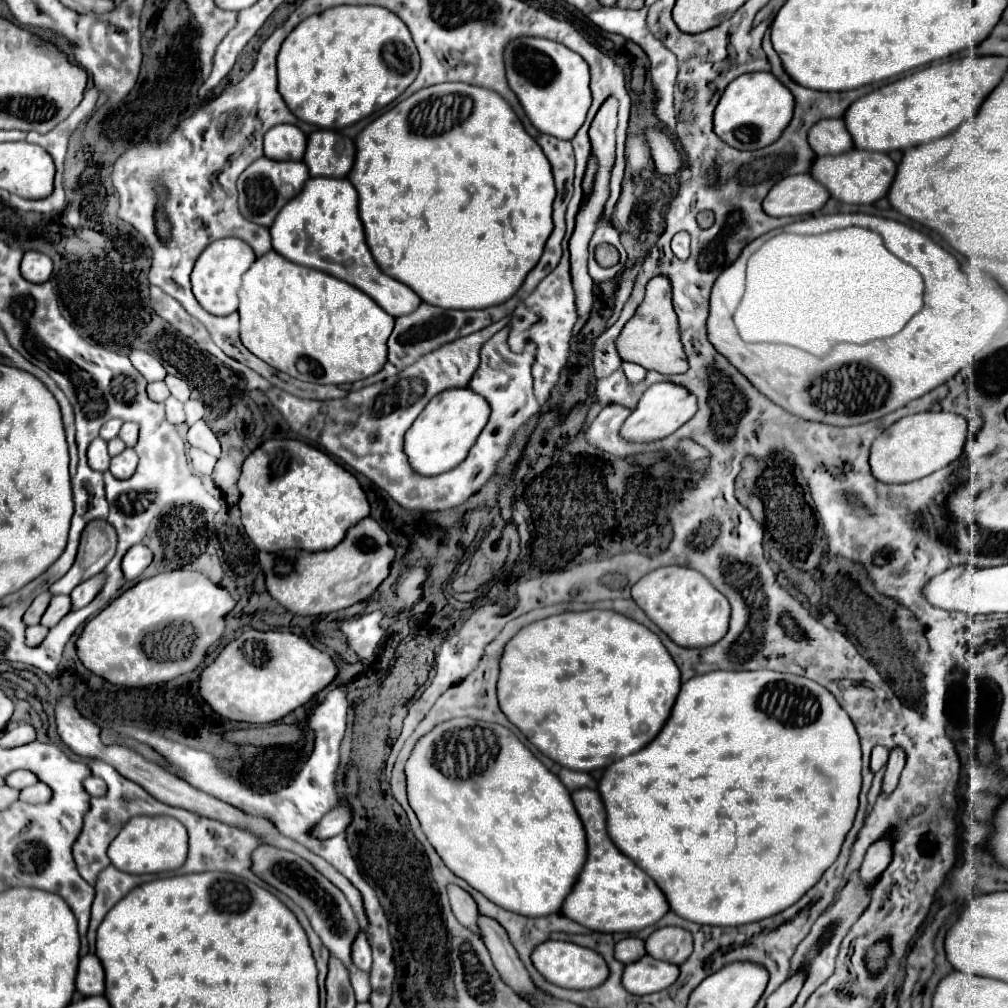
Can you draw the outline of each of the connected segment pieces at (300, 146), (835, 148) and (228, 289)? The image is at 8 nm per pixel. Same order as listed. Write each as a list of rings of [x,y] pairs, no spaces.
[[[278,124],[264,134],[264,154],[274,160],[302,160],[306,136],[294,124]]]
[[[824,118],[808,130],[808,142],[818,156],[844,154],[852,150],[852,138],[842,118]]]
[[[224,238],[212,242],[196,260],[192,270],[192,292],[200,306],[214,316],[228,316],[238,310],[238,286],[242,282],[242,274],[256,260],[252,248],[238,238]]]

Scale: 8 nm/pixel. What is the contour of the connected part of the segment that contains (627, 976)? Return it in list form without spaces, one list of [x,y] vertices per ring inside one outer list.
[[[642,956],[640,960],[624,966],[622,986],[630,994],[646,996],[674,984],[674,978],[678,978],[678,966],[668,962],[656,962],[650,956]]]

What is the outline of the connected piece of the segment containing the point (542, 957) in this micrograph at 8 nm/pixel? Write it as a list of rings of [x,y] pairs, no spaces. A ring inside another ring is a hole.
[[[546,940],[542,942],[542,946],[538,944],[534,948],[534,952],[530,954],[530,960],[534,964],[534,968],[552,984],[560,986],[560,988],[580,988],[580,990],[588,990],[594,986],[600,986],[606,976],[608,976],[608,968],[606,962],[602,960],[600,954],[596,954],[590,948],[582,948],[578,944],[572,942],[558,942],[558,940]]]

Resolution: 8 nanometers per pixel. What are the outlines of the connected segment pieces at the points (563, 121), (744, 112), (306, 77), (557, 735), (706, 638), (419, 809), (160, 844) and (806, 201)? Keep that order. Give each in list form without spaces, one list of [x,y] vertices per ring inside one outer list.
[[[520,36],[504,48],[506,80],[510,90],[520,100],[530,122],[544,134],[572,140],[586,120],[590,108],[590,74],[584,58],[564,44],[548,38]]]
[[[752,72],[734,78],[722,92],[714,110],[714,132],[736,150],[758,150],[776,142],[792,118],[794,102],[786,86],[770,72]]]
[[[334,6],[302,20],[284,40],[278,54],[278,92],[302,122],[342,130],[396,100],[418,70],[420,56],[396,14],[380,6]]]
[[[584,610],[584,612],[562,612],[538,622],[532,622],[528,626],[524,626],[524,630],[520,630],[504,648],[502,658],[500,658],[500,678],[498,678],[498,702],[502,712],[506,714],[506,718],[520,728],[520,732],[548,758],[552,758],[554,762],[570,768],[570,770],[584,770],[590,772],[594,768],[604,768],[614,760],[620,760],[628,754],[638,752],[642,746],[646,746],[648,742],[652,742],[652,738],[656,738],[656,734],[662,730],[664,722],[670,716],[670,710],[674,706],[674,700],[678,696],[680,690],[680,670],[674,664],[674,660],[670,658],[668,650],[664,648],[664,644],[660,642],[660,638],[650,632],[646,626],[638,624],[636,620],[622,616],[618,612],[612,610]]]
[[[662,566],[642,576],[632,586],[632,600],[646,612],[646,616],[658,624],[678,646],[710,646],[718,642],[730,620],[728,600],[702,576],[700,572],[684,566]]]
[[[452,718],[438,726],[434,726],[426,736],[422,736],[408,762],[406,762],[406,784],[408,784],[408,802],[414,810],[416,818],[420,820],[420,826],[428,838],[428,842],[434,846],[438,856],[444,860],[444,864],[462,880],[466,880],[472,888],[482,892],[488,900],[494,904],[514,910],[516,914],[526,916],[544,916],[550,912],[536,912],[536,910],[554,910],[560,912],[560,906],[566,898],[566,892],[570,892],[570,884],[574,884],[574,878],[578,878],[578,870],[582,868],[582,858],[587,856],[586,838],[582,838],[582,822],[578,822],[578,814],[574,810],[574,804],[570,802],[570,792],[560,782],[558,776],[554,776],[534,754],[516,738],[514,732],[500,724],[482,722],[474,718]]]
[[[134,816],[112,840],[108,856],[112,864],[118,866],[118,870],[126,870],[130,874],[154,874],[176,870],[186,862],[188,834],[186,828],[172,816]]]
[[[796,174],[782,178],[776,182],[772,190],[766,194],[762,208],[768,216],[802,216],[818,212],[830,194],[826,194],[824,186],[818,186],[808,174]]]

